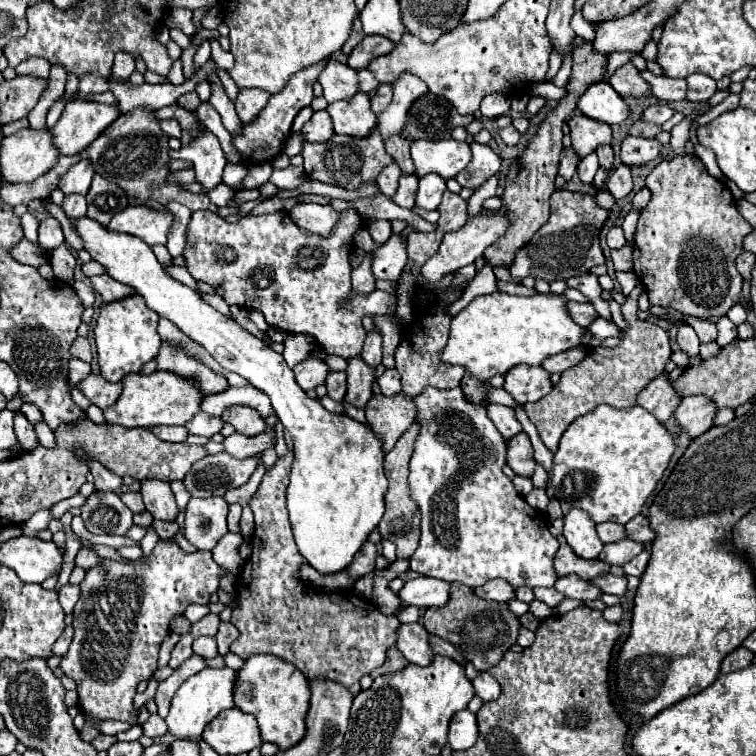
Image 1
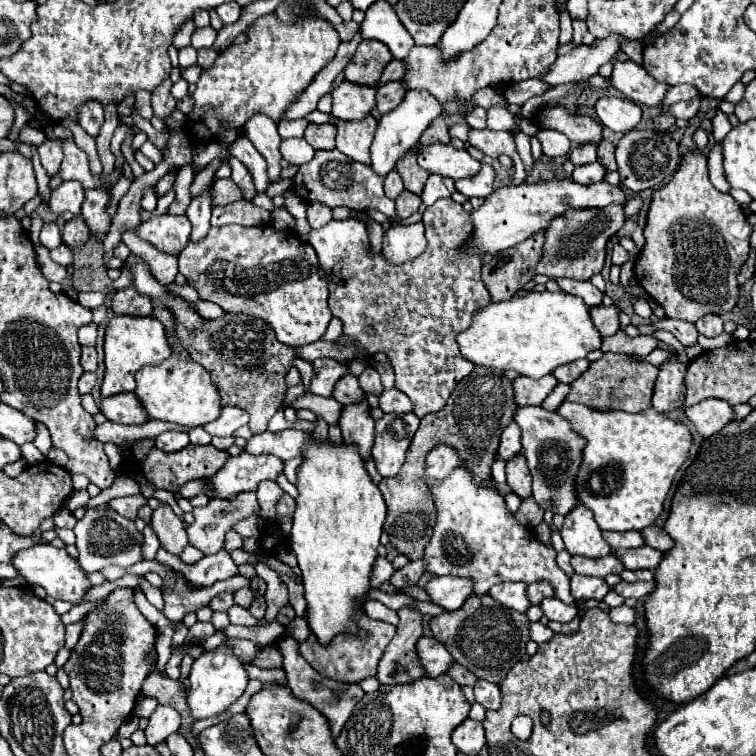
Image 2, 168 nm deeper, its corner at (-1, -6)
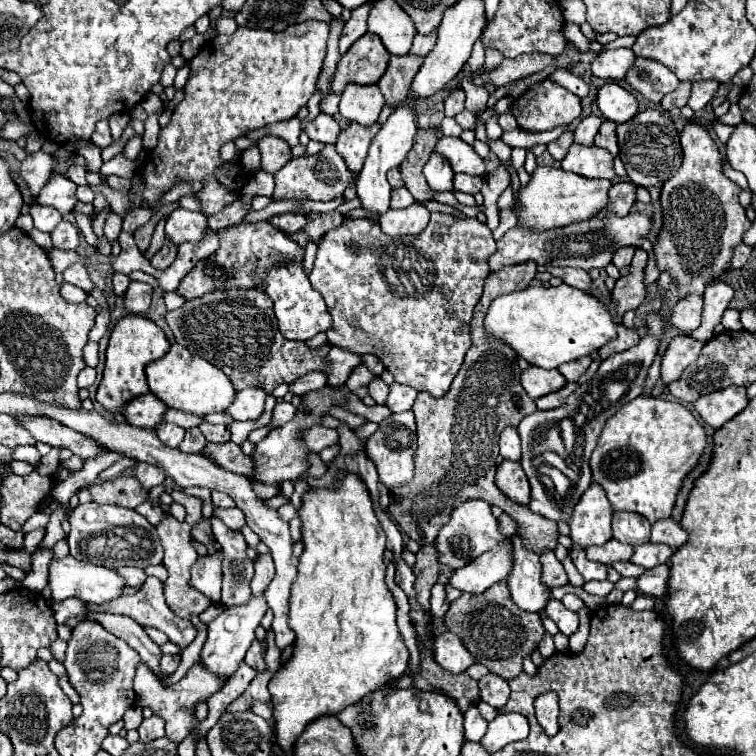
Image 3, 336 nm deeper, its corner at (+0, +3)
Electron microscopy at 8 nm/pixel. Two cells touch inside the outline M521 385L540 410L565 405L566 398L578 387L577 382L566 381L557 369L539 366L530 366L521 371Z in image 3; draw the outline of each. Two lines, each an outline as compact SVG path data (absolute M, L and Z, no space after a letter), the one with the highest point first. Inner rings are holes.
M530 366L521 371L521 385L526 394L536 400L540 396L560 390L566 384L566 378L557 369Z
M566 381L566 384L564 384L560 390L550 392L550 394L537 398L535 400L537 409L550 410L565 405L566 398L568 398L568 396L570 396L570 394L572 394L577 387L577 382Z

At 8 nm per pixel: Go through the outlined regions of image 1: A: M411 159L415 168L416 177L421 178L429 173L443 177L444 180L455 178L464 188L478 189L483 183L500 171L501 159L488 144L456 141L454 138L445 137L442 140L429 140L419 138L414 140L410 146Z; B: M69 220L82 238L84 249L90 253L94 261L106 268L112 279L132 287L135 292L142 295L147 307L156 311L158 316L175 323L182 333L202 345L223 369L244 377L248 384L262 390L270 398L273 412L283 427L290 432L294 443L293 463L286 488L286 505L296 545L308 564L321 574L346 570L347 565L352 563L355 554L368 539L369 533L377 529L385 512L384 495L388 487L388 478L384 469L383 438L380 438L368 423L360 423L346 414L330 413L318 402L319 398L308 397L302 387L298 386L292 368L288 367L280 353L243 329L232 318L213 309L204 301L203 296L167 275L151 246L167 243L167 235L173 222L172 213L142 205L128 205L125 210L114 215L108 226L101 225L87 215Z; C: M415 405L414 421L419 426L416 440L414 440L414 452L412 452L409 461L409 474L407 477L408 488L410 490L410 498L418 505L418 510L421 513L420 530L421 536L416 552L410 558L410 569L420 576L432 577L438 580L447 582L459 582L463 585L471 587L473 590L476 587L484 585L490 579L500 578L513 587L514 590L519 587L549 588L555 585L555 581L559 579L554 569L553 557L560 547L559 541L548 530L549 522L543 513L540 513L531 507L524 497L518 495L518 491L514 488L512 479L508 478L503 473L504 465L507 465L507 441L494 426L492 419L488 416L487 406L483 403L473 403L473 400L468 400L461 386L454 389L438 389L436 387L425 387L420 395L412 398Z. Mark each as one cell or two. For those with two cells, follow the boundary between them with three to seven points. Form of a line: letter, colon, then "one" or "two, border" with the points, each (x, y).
A: two, border (469, 145), (470, 159), (455, 178)
B: two, border (107, 226), (109, 230), (134, 234), (150, 246)
C: one

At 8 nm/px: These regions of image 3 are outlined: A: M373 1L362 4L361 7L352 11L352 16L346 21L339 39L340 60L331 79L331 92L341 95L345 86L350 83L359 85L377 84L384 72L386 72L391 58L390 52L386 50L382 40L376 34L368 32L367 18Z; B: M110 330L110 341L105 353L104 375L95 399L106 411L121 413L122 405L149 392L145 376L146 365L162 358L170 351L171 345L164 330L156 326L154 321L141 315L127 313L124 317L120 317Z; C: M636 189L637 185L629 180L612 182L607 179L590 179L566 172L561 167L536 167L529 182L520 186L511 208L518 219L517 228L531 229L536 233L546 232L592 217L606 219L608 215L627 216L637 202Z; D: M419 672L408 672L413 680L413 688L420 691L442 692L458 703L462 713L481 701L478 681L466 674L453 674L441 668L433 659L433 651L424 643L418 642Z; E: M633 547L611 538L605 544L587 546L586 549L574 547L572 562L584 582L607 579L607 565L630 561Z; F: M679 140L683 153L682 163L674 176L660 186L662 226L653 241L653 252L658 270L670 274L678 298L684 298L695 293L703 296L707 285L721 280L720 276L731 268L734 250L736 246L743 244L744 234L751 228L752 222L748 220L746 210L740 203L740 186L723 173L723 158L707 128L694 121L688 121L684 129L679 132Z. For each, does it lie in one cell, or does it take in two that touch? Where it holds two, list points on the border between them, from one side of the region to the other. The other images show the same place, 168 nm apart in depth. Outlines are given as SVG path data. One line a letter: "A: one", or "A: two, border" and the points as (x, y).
A: two, border (367, 30), (354, 43), (341, 55)
B: one
C: two, border (612, 182), (607, 193), (607, 203), (592, 216)
D: one
E: two, border (585, 549), (584, 554), (588, 559), (606, 565)
F: one

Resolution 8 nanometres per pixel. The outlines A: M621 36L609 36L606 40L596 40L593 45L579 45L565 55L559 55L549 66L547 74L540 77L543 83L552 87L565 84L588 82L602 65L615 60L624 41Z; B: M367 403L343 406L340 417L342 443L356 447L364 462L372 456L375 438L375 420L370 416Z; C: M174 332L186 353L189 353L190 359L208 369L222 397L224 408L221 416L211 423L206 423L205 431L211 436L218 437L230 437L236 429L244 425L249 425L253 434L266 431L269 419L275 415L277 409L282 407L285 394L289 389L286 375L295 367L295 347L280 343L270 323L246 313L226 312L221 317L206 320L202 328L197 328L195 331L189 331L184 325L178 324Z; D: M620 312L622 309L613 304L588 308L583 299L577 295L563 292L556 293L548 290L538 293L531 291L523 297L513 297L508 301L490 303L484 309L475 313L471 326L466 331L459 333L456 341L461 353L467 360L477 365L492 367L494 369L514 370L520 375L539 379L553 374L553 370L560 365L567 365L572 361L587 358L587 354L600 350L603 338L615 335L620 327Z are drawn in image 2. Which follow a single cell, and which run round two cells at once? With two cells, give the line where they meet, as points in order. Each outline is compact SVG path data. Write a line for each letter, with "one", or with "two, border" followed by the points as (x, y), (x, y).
A: one
B: one
C: two, border (224, 406), (233, 404), (243, 408), (249, 416), (248, 424)
D: two, border (589, 308), (590, 319), (603, 337)

